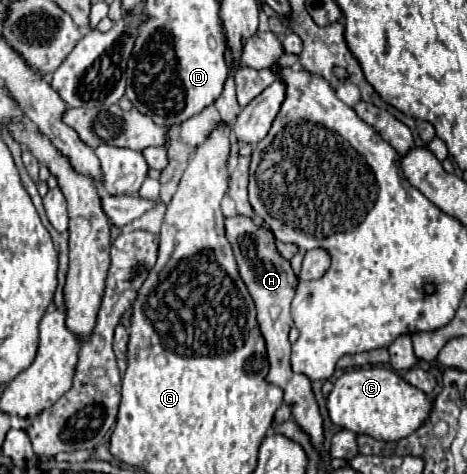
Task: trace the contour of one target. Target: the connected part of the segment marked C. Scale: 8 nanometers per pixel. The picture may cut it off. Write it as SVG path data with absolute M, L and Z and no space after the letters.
M379 366L345 372L335 382L333 392L327 398L327 410L333 424L347 428L355 434L369 434L375 440L383 442L397 442L415 432L415 428L423 426L427 422L427 416L431 416L431 404L431 396L407 384L393 370Z

